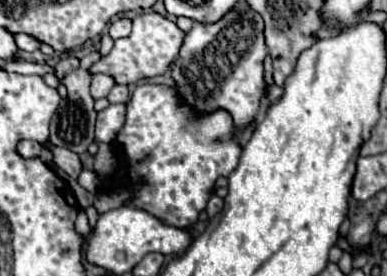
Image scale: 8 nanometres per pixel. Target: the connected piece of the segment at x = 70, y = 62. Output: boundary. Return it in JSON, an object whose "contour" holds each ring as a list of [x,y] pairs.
{"contour":[[[66,57],[66,59],[60,59],[60,61],[54,65],[58,79],[62,79],[62,75],[66,75],[66,71],[72,71],[72,69],[76,69],[78,65],[80,65],[80,61],[78,61],[76,57]]]}

